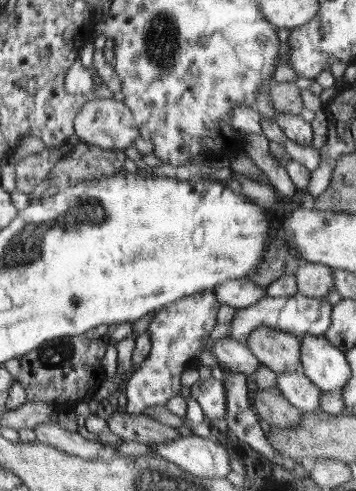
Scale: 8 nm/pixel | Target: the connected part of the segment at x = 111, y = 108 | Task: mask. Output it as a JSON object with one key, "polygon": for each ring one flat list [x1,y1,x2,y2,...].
{"polygon":[[98,98,88,102,75,119,75,139,82,142,96,144,100,148,125,148,133,146,134,140,140,138,138,123,134,119,132,111,118,100,108,98]]}

